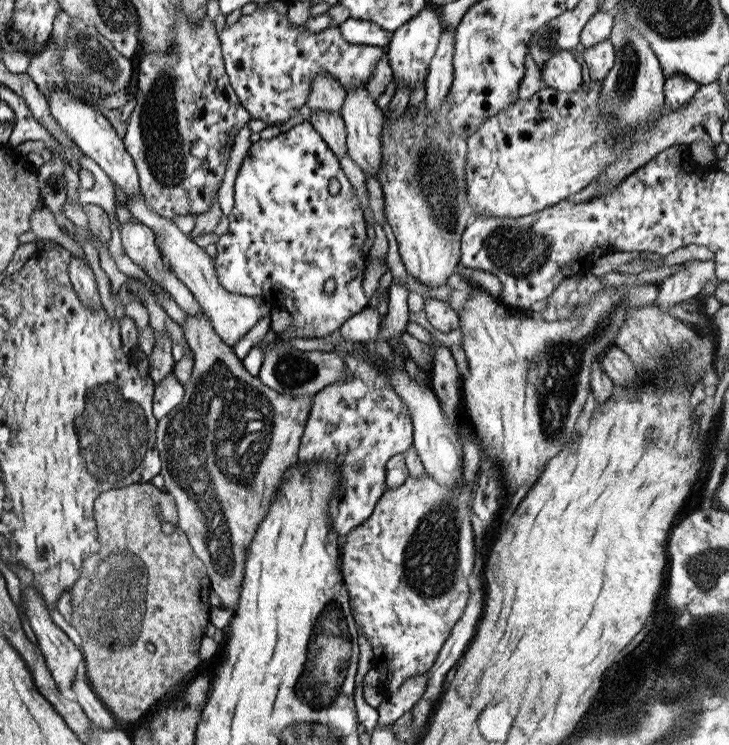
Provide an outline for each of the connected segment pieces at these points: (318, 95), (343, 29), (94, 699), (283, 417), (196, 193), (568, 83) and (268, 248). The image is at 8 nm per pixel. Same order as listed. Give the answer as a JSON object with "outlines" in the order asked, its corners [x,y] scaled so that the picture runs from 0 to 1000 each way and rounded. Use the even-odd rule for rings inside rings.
{"outlines":[[[[438,97],[428,109],[421,141],[428,149],[468,150],[476,125],[457,99]]],[[[483,23],[464,36],[473,55],[484,60],[498,59],[528,64],[539,47],[514,30]]],[[[118,906],[110,907],[102,914],[99,926],[104,932],[104,940],[112,949],[112,954],[132,976],[137,976],[137,979],[156,979],[158,965],[155,960],[129,930]]],[[[278,416],[267,424],[257,423],[254,438],[254,454],[258,467],[266,475],[266,487],[261,510],[251,518],[254,530],[244,545],[240,545],[236,552],[225,557],[215,566],[215,601],[218,604],[218,615],[222,620],[219,638],[225,643],[225,659],[239,667],[243,682],[243,694],[247,698],[246,707],[254,714],[254,719],[259,722],[261,733],[267,740],[269,746],[283,761],[283,768],[289,783],[289,789],[302,800],[303,816],[314,817],[325,816],[328,811],[328,800],[331,796],[331,784],[335,773],[336,752],[340,744],[340,737],[357,702],[365,695],[372,677],[377,672],[379,662],[387,651],[387,643],[396,627],[406,620],[409,600],[412,599],[413,585],[418,576],[418,569],[425,553],[427,540],[432,529],[414,532],[401,532],[395,529],[381,529],[369,518],[359,515],[359,511],[353,505],[346,505],[321,474],[321,467],[313,466],[307,458],[294,446],[288,428],[278,421]]],[[[243,1],[241,13],[244,20],[240,27],[240,64],[235,70],[226,67],[192,74],[187,81],[184,119],[188,138],[176,161],[173,180],[167,185],[174,205],[182,212],[188,226],[191,258],[196,260],[200,275],[228,294],[247,289],[270,290],[291,281],[321,184],[344,160],[316,115],[294,30],[285,27],[284,19],[278,27],[259,30]]],[[[763,67],[754,74],[743,94],[743,110],[765,123],[793,121],[798,111],[798,89],[790,82],[787,70]]],[[[427,164],[403,168],[372,187],[344,193],[322,242],[322,277],[314,298],[313,314],[302,317],[296,328],[296,370],[307,389],[318,395],[366,396],[387,405],[398,420],[402,439],[387,444],[381,456],[447,452],[503,409],[497,385],[503,345],[497,340],[503,322],[498,285],[466,215]],[[455,239],[466,244],[466,258],[461,262],[450,256]],[[450,376],[461,377],[461,389],[449,396],[444,383]]]]}

